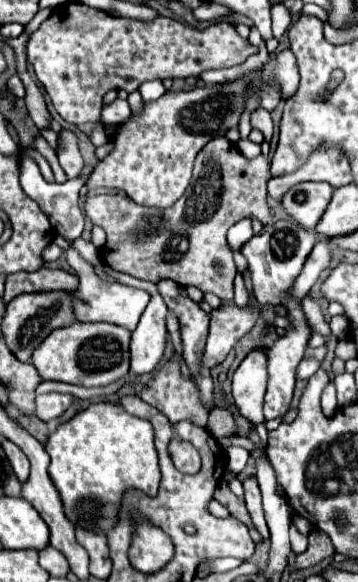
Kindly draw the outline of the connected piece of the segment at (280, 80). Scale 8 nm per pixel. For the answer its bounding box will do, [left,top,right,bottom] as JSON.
[86,50,298,208]

